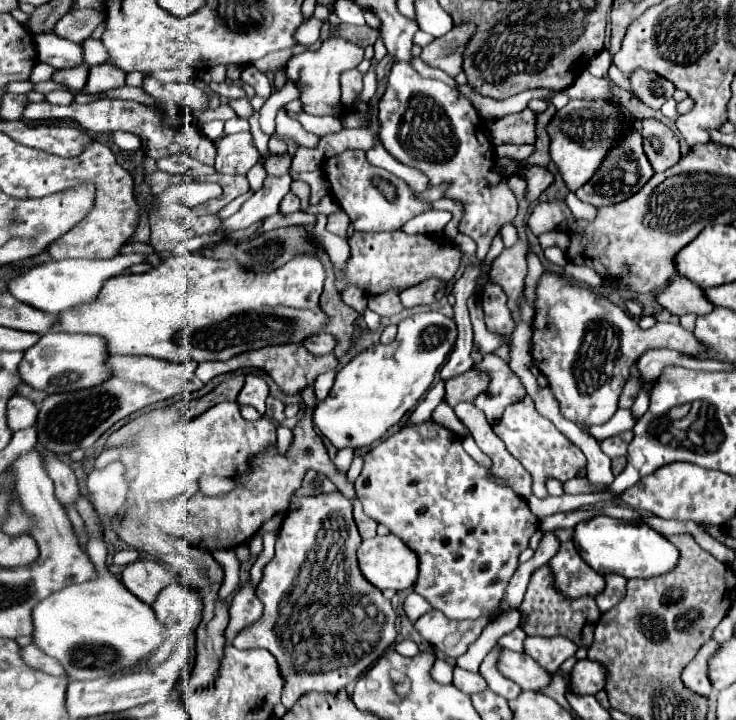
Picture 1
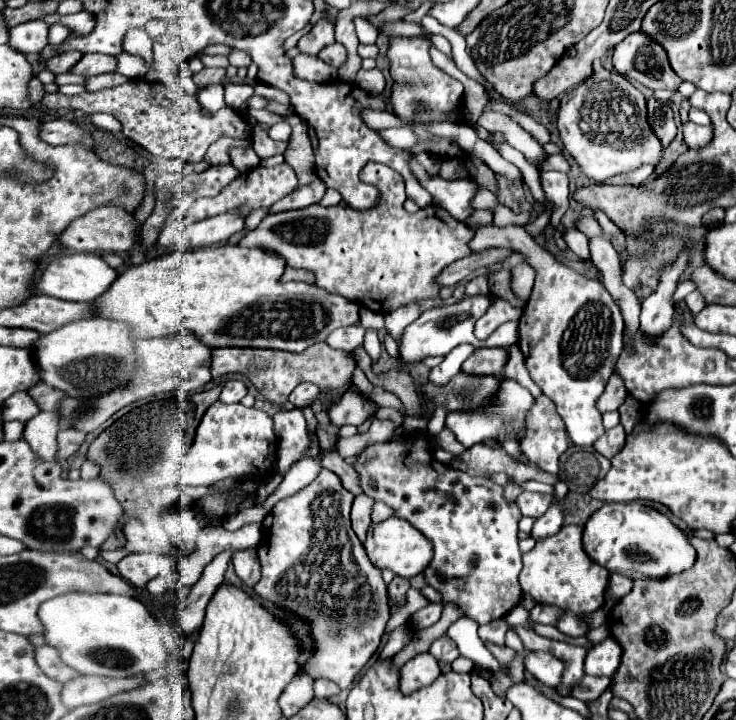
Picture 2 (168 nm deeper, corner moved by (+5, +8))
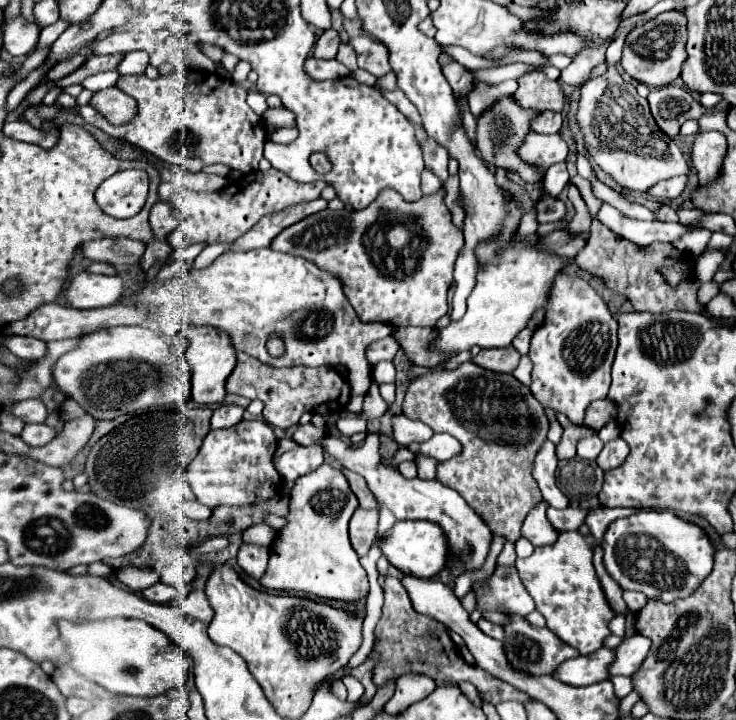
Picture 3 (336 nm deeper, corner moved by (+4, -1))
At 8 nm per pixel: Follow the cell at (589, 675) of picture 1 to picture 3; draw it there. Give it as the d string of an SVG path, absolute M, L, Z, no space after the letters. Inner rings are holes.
M632 635L626 637L618 647L616 647L616 657L614 661L608 665L608 675L632 675L634 671L638 671L640 663L644 661L644 655L648 653L648 639L644 639L642 635Z

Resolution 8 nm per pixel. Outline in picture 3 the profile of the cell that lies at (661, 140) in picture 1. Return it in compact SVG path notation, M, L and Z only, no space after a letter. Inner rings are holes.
M676 85L652 89L648 95L648 103L650 103L650 111L652 111L652 117L656 119L658 127L670 137L678 135L680 125L686 119L700 119L700 115L704 111L710 111L710 109L702 107L690 95L690 91L676 87Z

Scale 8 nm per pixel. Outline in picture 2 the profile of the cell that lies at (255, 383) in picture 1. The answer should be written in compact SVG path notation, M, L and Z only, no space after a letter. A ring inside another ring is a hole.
M237 380L225 382L225 386L223 386L221 394L219 394L219 402L223 402L223 404L237 404L237 402L241 402L241 398L245 394L247 394L247 388L245 388L243 382L237 382Z

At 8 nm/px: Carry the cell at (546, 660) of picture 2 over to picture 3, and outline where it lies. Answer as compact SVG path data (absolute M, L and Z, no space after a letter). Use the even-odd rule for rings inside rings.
M598 649L592 655L586 657L576 657L576 659L568 659L564 663L560 663L552 677L566 683L566 685L592 685L598 681L608 679L608 663L612 663L614 657L614 649Z

